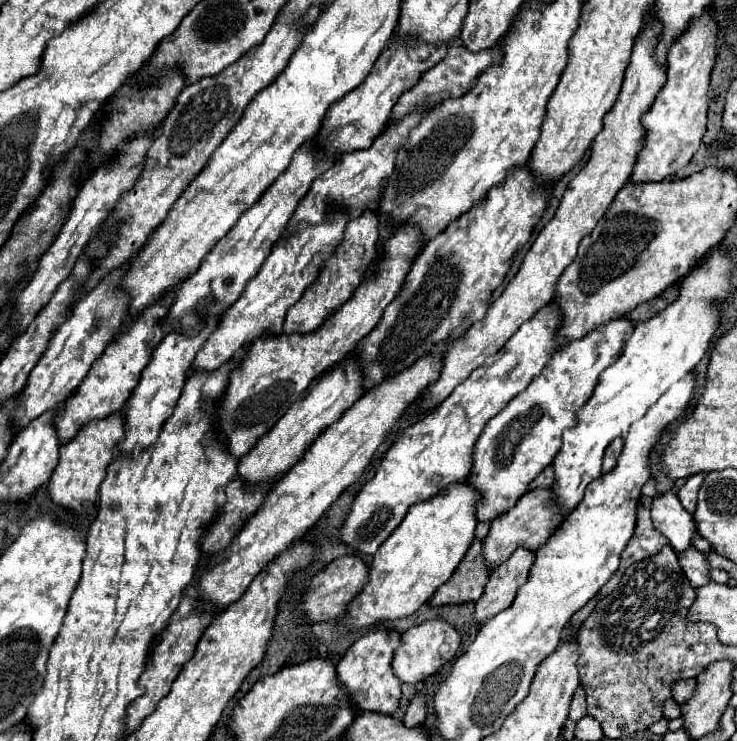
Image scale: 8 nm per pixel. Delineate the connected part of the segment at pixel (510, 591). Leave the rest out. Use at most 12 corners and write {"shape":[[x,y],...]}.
{"shape":[[519,547],[491,571],[475,603],[477,623],[505,611],[535,553]]}

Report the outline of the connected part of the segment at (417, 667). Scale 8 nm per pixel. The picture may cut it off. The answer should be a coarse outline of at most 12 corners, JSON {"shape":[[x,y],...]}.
{"shape":[[427,621],[401,635],[393,673],[425,681],[455,657],[459,633]]}

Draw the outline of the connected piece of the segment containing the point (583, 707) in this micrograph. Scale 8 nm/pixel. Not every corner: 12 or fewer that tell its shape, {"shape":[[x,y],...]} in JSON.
{"shape":[[577,687],[567,717],[577,723],[587,713],[583,687]]}

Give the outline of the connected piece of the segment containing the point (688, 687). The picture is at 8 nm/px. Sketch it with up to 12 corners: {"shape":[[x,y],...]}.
{"shape":[[695,679],[673,683],[673,699],[683,705],[693,697]]}

